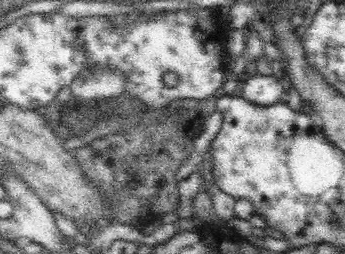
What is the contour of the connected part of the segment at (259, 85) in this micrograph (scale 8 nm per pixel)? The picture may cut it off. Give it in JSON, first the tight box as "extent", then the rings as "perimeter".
{"extent":[237,74,283,105],"perimeter":[[[257,74],[241,84],[237,93],[255,105],[273,105],[281,99],[283,86],[276,74],[272,76]]]}

